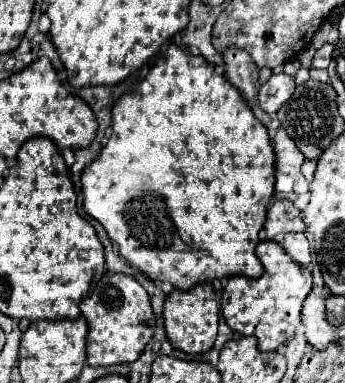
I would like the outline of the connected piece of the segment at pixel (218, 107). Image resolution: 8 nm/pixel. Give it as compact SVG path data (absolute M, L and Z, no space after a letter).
M171 45L155 63L155 67L149 71L149 75L141 81L139 89L133 93L127 93L119 99L119 103L113 107L113 135L109 137L107 145L101 149L101 155L83 171L81 185L85 195L85 211L97 219L103 229L107 231L109 239L119 245L119 255L125 257L133 267L141 269L143 275L147 275L151 281L169 281L175 289L189 289L193 285L223 279L223 277L259 277L263 273L263 265L255 255L255 247L259 243L259 231L263 229L267 207L273 199L275 191L275 153L271 147L271 137L267 129L261 125L261 121L253 115L251 107L245 103L241 93L221 75L215 73L215 67L203 57L193 55L191 51Z

